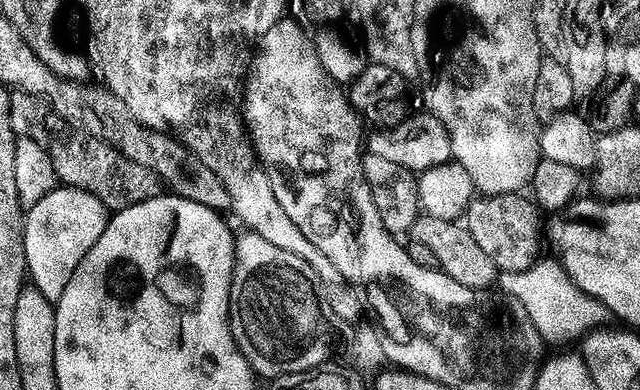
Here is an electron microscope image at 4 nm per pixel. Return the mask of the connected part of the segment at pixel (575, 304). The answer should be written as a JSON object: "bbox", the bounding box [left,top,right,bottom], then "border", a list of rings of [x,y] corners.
{"bbox":[497,258,608,341],"border":[[[549,258],[536,260],[525,271],[501,271],[497,277],[500,292],[509,294],[523,306],[530,321],[535,327],[536,334],[549,341],[567,341],[580,338],[592,332],[608,320],[606,307],[591,296],[576,287],[567,277],[567,273],[556,260]]]}

